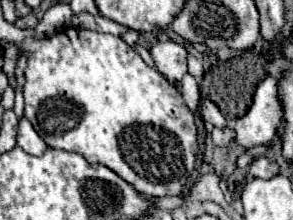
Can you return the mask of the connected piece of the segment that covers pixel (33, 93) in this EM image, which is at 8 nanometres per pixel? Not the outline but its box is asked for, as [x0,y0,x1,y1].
[18,27,198,197]

